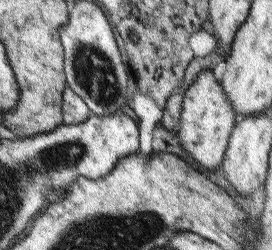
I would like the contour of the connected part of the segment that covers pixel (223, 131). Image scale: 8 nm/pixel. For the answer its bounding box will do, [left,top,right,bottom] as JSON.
[174,70,240,170]

